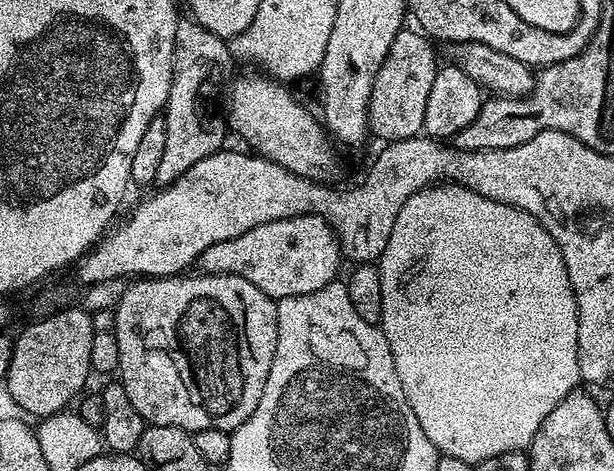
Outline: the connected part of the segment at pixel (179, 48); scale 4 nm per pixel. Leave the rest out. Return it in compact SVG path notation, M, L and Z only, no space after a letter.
M196 20L178 21L173 45L173 79L165 101L163 117L167 128L167 140L163 161L159 163L156 185L166 187L179 180L199 160L220 151L226 144L227 122L213 111L209 97L225 78L225 66L235 62L230 43L215 32L203 27Z

